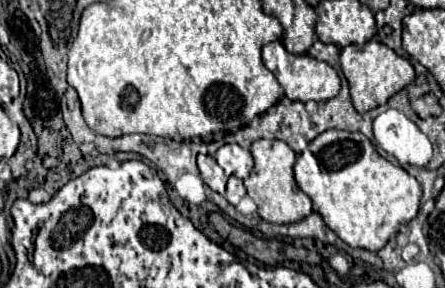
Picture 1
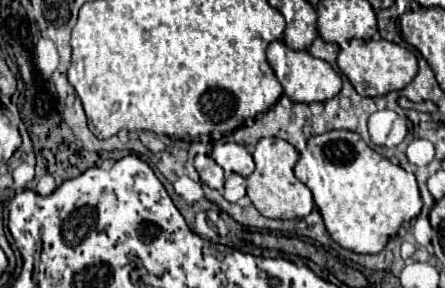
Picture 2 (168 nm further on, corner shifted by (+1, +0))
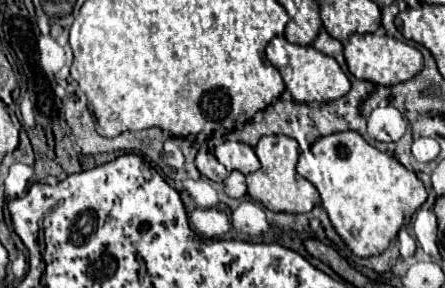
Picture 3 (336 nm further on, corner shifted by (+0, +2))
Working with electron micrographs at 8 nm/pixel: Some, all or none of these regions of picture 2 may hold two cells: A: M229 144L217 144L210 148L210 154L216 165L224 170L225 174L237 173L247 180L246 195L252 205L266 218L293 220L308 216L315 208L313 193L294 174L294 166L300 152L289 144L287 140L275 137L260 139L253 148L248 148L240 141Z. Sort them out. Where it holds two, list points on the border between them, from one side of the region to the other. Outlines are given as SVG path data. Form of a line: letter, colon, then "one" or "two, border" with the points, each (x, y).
A: two, border (251, 148), (250, 152), (255, 167), (246, 178)

